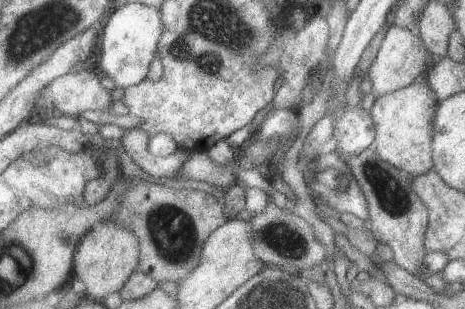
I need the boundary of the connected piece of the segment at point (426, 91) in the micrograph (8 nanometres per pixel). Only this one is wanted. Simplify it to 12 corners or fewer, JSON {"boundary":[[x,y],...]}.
{"boundary":[[412,83],[377,96],[375,153],[408,176],[433,168],[438,98]]}

